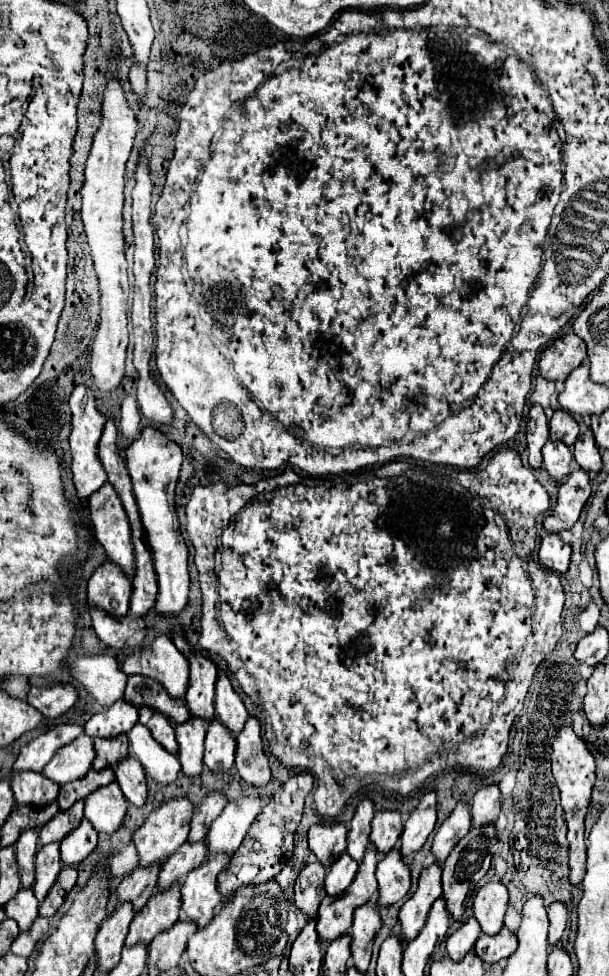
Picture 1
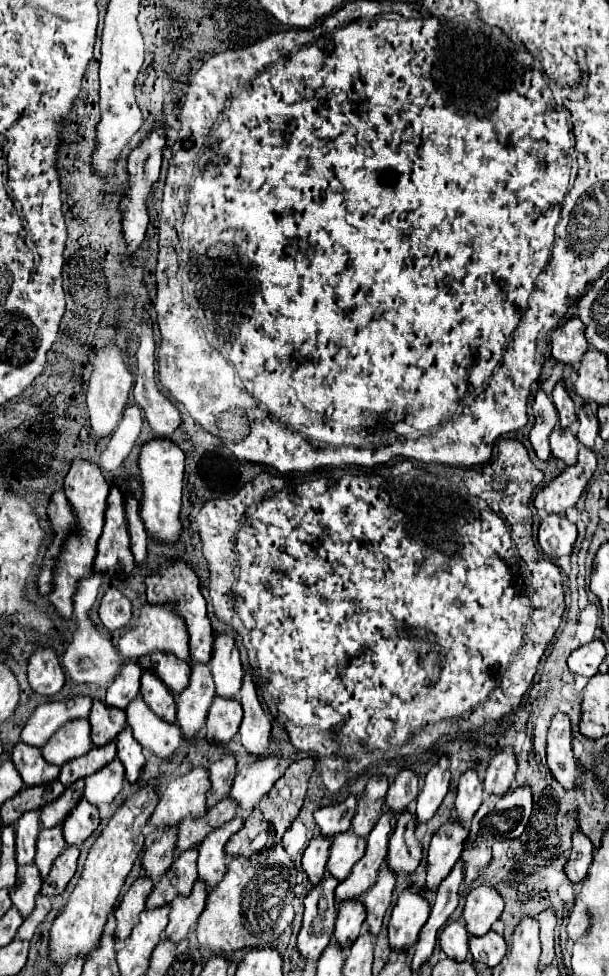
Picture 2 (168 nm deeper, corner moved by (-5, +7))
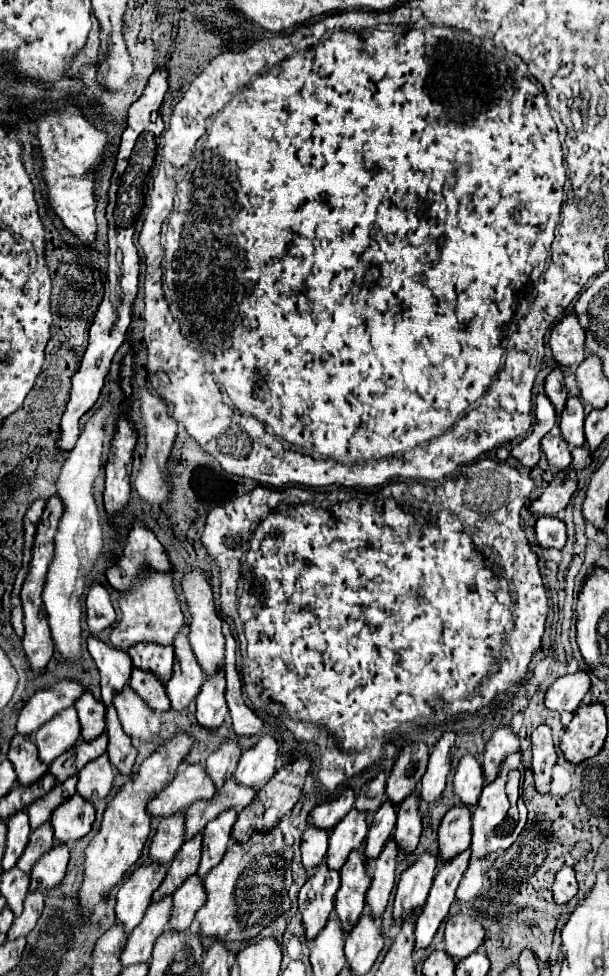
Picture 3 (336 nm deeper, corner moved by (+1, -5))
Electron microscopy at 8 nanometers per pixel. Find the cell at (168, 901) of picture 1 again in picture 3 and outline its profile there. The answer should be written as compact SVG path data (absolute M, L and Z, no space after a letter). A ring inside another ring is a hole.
M201 834L193 836L191 840L185 840L181 850L171 860L163 884L155 890L153 902L159 902L165 896L171 896L191 874L197 872L197 866L199 866L199 860L201 860L201 840L203 840Z

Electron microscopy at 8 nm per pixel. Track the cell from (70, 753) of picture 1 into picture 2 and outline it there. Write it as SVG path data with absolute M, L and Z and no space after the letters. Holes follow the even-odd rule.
M69 720L69 724L63 724L47 742L45 748L41 748L43 758L49 764L63 766L67 760L73 760L93 746L91 742L91 724L89 720Z

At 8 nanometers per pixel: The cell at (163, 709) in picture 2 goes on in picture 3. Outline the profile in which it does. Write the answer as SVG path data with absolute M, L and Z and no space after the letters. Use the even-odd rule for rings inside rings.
M137 668L131 674L131 682L129 686L143 698L143 702L159 712L167 712L171 710L169 700L167 700L167 692L165 686L159 684L159 680L155 680L155 676L151 676L151 672L139 672Z

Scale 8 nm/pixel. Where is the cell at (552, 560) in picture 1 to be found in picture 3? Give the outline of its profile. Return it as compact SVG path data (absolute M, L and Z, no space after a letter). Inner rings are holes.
M541 516L537 520L537 524L535 524L535 536L537 536L537 544L541 548L563 550L565 542L567 542L565 524L559 518L549 518L549 516Z

